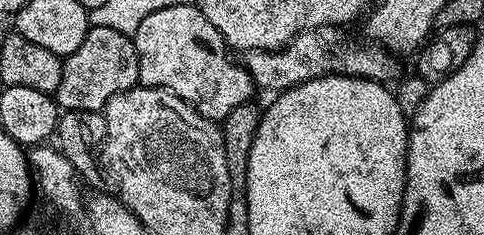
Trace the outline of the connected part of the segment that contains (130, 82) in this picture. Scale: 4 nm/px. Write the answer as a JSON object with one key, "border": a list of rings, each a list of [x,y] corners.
{"border":[[[89,25],[86,32],[86,40],[82,40],[82,44],[78,44],[78,48],[74,48],[74,52],[63,59],[63,64],[62,80],[58,80],[58,88],[54,95],[56,104],[60,107],[61,111],[103,111],[104,105],[114,96],[118,96],[118,92],[126,92],[140,81],[136,43],[129,35],[122,32],[114,32],[114,28]]]}

